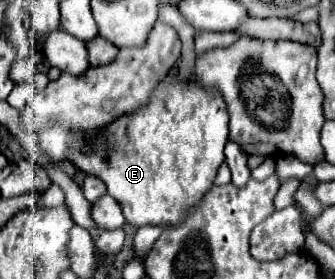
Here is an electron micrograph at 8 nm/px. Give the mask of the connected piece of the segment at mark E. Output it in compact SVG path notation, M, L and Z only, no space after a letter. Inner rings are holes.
M166 76L152 92L148 106L108 126L106 144L110 144L110 136L114 142L112 148L102 148L94 154L70 152L70 160L82 172L94 174L106 184L108 194L120 202L128 226L180 226L184 216L188 216L214 186L216 170L224 162L224 146L228 142L228 114L222 96L214 90L204 90L196 82L184 84L178 76L174 80Z

